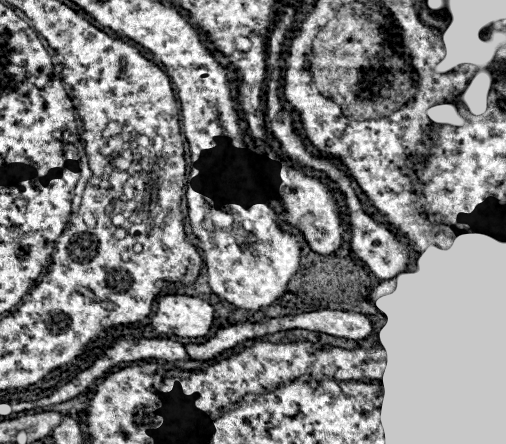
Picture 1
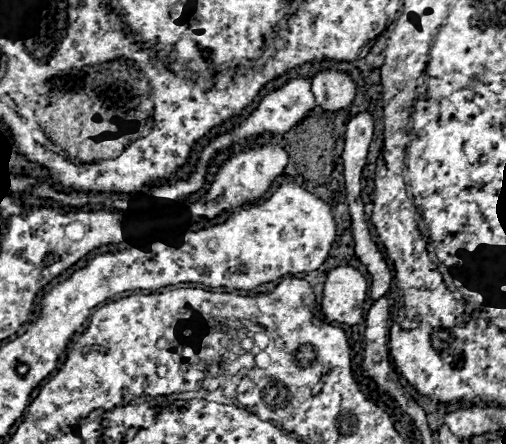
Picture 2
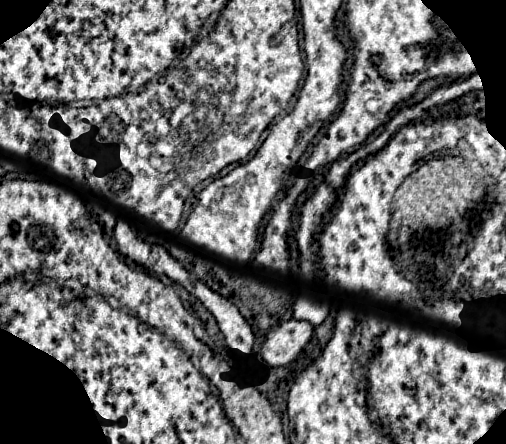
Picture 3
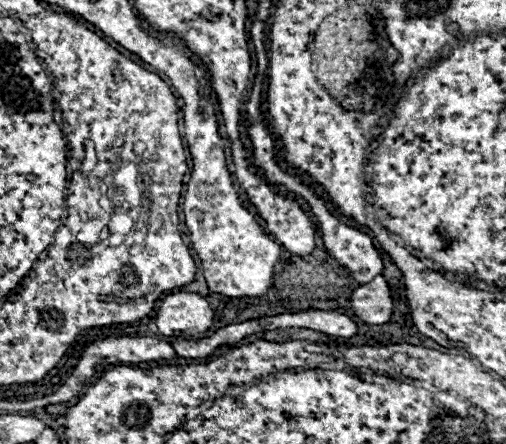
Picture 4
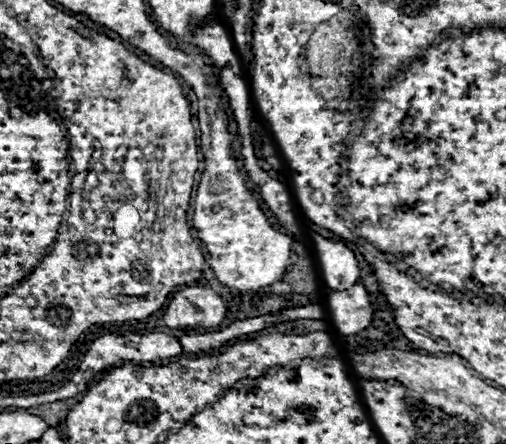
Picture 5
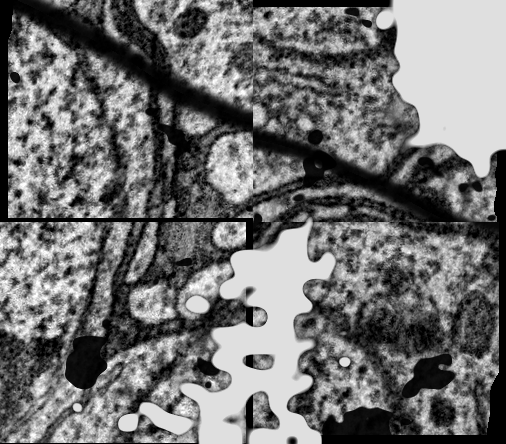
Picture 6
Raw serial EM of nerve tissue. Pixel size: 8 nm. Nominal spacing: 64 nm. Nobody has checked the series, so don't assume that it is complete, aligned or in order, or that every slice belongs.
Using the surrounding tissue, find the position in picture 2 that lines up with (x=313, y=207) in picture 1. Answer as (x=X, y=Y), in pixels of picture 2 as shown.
(x=240, y=162)

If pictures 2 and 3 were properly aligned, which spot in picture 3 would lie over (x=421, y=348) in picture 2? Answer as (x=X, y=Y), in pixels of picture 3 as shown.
(x=53, y=217)

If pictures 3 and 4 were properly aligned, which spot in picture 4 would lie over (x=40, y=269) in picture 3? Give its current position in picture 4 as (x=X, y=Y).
(x=163, y=434)

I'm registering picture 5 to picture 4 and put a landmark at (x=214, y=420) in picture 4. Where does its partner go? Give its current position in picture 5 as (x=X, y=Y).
(x=227, y=415)

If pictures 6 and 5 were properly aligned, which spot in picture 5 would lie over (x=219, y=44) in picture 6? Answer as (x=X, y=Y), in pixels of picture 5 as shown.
(x=74, y=281)

